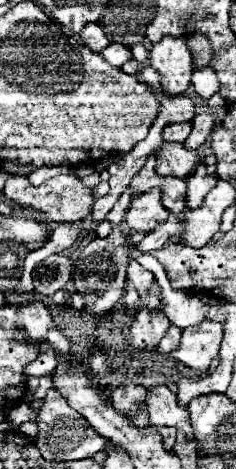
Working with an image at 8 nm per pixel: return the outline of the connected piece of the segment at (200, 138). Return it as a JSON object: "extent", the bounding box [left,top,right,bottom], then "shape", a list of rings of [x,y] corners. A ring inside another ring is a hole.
{"extent":[185,113,217,147],"shape":[[[211,113],[195,115],[193,117],[193,131],[187,137],[185,145],[187,147],[201,147],[205,143],[205,139],[213,133],[215,125],[217,125],[217,115],[211,115]]]}

